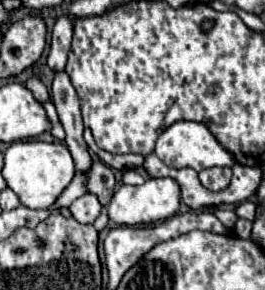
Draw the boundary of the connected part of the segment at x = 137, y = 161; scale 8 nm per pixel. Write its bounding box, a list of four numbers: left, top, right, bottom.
[85,130,143,170]

